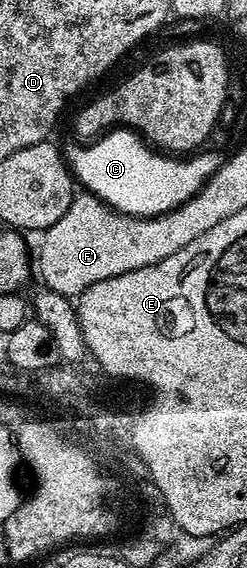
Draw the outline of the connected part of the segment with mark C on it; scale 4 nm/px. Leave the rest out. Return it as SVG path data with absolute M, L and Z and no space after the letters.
M114 129L90 144L76 141L62 147L67 166L87 192L123 214L153 217L174 210L204 187L224 161L218 151L205 151L176 161L150 148L135 132Z

